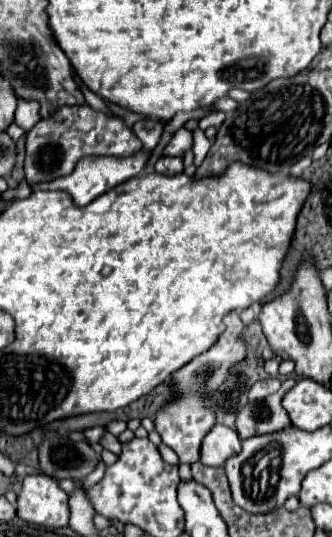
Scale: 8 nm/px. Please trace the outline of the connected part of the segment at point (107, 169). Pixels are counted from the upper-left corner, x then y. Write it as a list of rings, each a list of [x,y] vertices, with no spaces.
[[[141,150],[129,158],[119,158],[119,160],[115,160],[115,156],[103,156],[103,158],[89,156],[89,158],[79,160],[79,164],[75,166],[75,170],[69,176],[63,176],[59,180],[51,180],[51,184],[31,184],[31,190],[61,190],[71,196],[75,206],[87,206],[97,196],[105,194],[107,190],[115,188],[117,184],[141,174],[145,170],[147,160],[149,160],[149,152],[145,152],[145,150]]]

